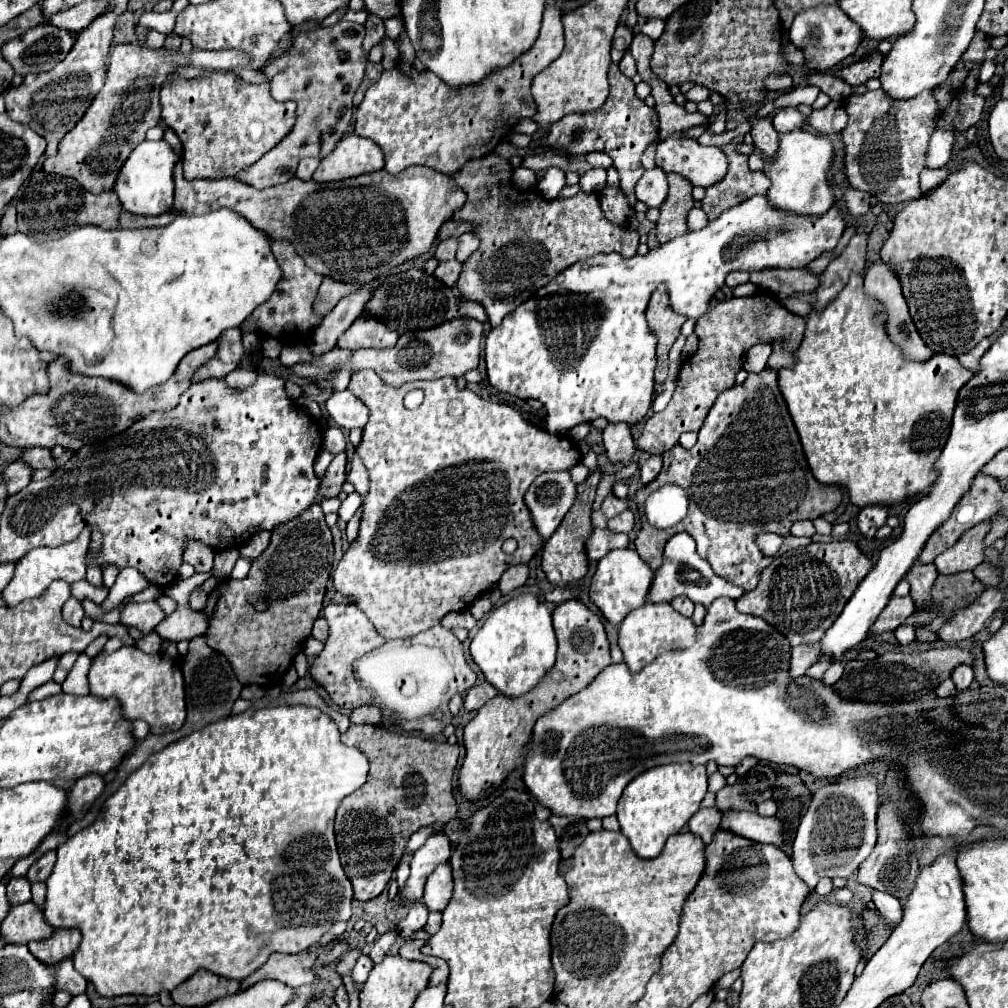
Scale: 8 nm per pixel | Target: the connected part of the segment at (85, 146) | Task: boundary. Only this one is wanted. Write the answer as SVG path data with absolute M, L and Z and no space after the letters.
M138 39L136 43L114 45L108 57L104 87L98 91L96 99L92 99L88 111L76 123L76 127L68 131L68 135L64 135L58 153L54 157L46 157L44 171L74 177L90 193L102 193L112 189L116 173L126 161L126 157L138 143L144 141L146 131L160 121L158 93L168 73L172 73L172 69L176 67L188 67L188 63L194 63L194 67L204 67L208 71L226 71L240 67L252 69L252 57L246 51L236 49L200 51L194 47L192 53L184 55L180 49L146 47L144 39Z

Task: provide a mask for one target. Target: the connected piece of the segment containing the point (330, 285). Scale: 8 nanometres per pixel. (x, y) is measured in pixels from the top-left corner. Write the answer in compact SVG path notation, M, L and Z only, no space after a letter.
M324 277L322 285L320 285L320 291L318 291L318 297L316 297L313 304L314 311L320 317L324 317L336 305L336 301L340 297L344 297L346 293L352 293L354 289L356 289L356 285L348 285L348 283L336 281L332 277Z

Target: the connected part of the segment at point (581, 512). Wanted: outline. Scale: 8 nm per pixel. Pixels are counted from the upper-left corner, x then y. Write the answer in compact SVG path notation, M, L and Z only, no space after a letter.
M600 469L590 471L588 479L576 487L576 499L574 505L570 507L568 515L562 519L560 527L554 531L554 535L546 541L542 549L542 571L546 573L548 581L560 587L568 587L576 581L580 581L586 571L588 571L588 557L584 551L584 541L592 533L592 523L590 523L590 513L592 513L592 501L596 495L596 487L600 483Z

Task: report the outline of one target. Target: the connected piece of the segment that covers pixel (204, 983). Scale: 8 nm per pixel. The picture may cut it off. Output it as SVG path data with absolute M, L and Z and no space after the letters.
M198 971L192 975L186 983L178 985L170 995L176 1005L182 1007L206 1007L208 1003L232 995L240 989L240 981L232 981L226 977L220 977L212 971Z

